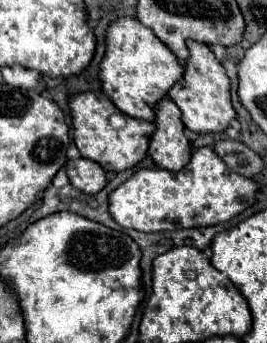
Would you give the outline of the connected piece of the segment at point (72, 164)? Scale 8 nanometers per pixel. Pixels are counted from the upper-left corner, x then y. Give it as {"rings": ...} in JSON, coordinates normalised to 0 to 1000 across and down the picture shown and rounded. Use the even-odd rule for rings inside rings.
{"rings":[[[273,464],[251,475],[251,516],[273,545],[326,569],[371,563],[401,539],[393,493],[371,487],[371,475],[348,475],[341,464]]]}

